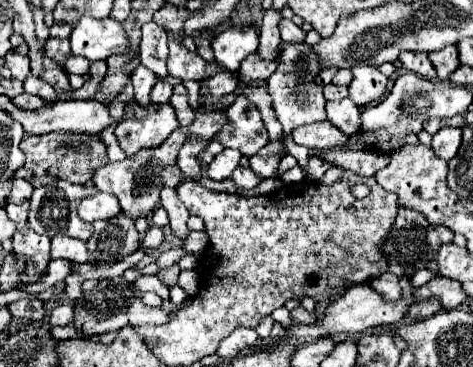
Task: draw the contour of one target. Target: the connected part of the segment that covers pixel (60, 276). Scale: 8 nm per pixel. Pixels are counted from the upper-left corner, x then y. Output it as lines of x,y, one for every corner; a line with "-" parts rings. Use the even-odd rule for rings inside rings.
52,260
49,262
47,267
47,274
45,278
38,283
34,284
19,284
17,289
23,290
30,294
40,293
46,289
51,288
55,283
64,281
65,278
71,273
69,270
65,270
65,263
63,260

